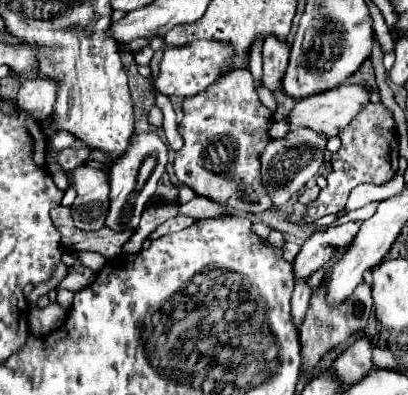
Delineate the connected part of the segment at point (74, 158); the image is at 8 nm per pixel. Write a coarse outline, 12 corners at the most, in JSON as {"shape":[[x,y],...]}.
{"shape":[[64,148],[56,160],[62,168],[84,164],[88,148]]}

